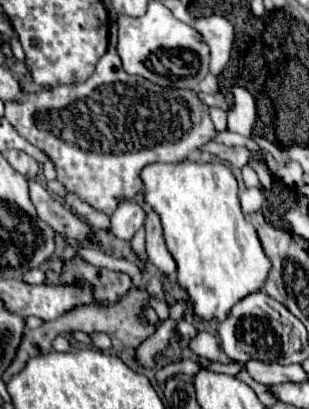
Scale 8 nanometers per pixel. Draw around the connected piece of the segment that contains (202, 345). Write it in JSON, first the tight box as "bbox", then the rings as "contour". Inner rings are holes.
{"bbox":[189,330,233,364],"contour":[[[207,330],[197,332],[197,336],[189,340],[189,348],[191,348],[193,354],[197,354],[199,358],[205,358],[205,360],[209,360],[209,362],[221,362],[221,364],[233,362],[233,360],[229,360],[227,354],[221,350],[217,338],[215,338],[211,332],[207,332]]]}

